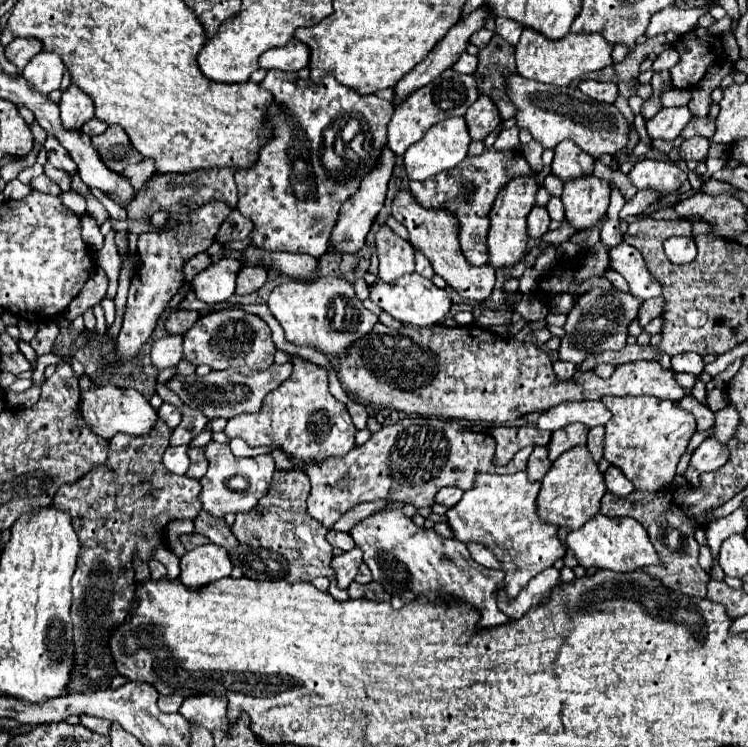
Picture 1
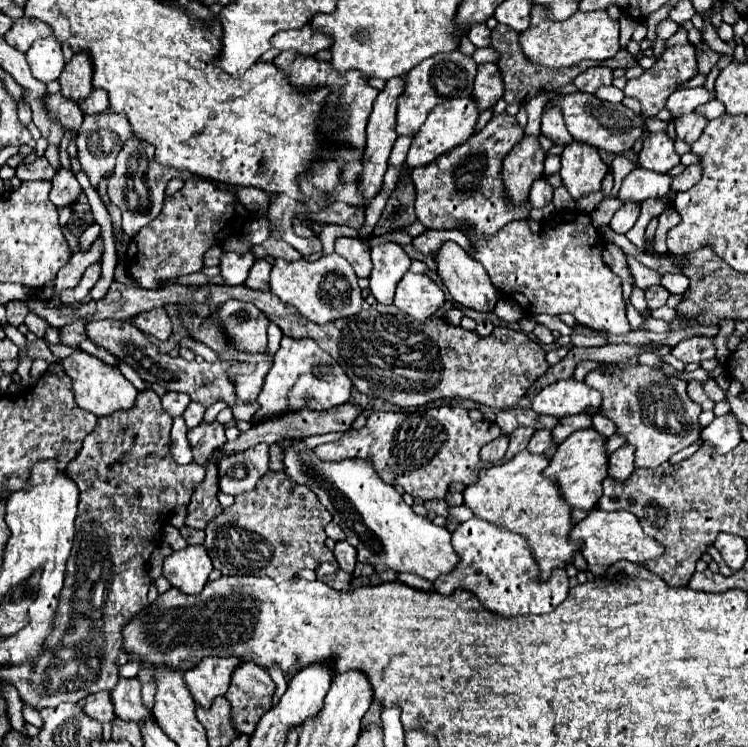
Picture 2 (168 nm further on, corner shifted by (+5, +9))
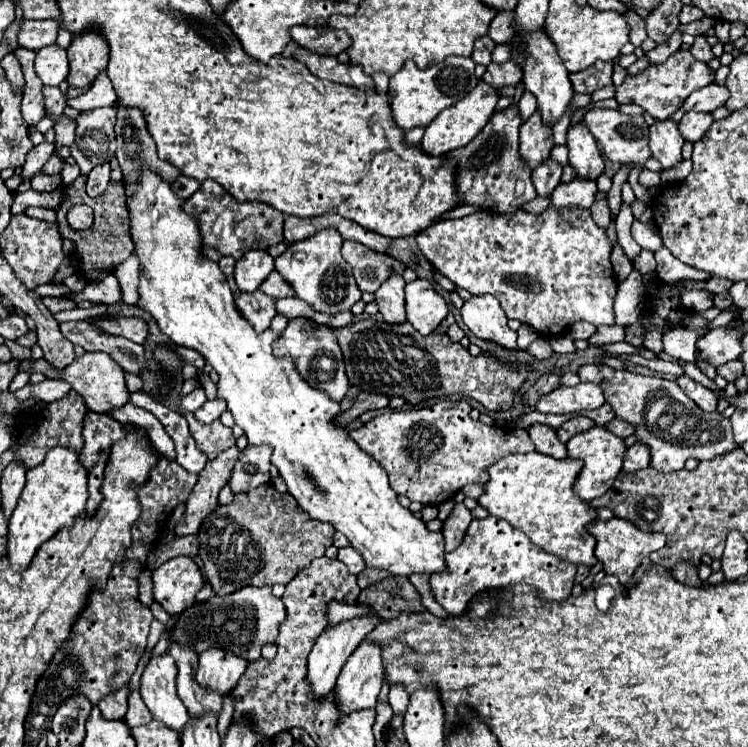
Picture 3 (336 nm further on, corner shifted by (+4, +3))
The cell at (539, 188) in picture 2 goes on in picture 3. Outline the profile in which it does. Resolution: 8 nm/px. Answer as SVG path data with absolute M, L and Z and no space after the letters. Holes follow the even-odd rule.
M551 158L533 168L533 184L539 196L551 196L551 192L559 186L563 174L563 166Z

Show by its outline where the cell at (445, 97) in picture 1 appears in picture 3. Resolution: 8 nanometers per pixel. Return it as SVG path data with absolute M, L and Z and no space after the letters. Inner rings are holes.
M449 56L443 62L435 62L423 70L417 68L415 62L405 62L405 66L391 76L391 84L389 84L395 122L401 126L401 130L427 126L441 110L449 108L465 94L469 94L477 86L477 82L479 80L475 76L475 62L471 58Z

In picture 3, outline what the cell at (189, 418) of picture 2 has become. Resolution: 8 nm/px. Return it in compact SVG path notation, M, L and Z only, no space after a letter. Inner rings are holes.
M215 398L215 400L207 400L207 402L195 412L195 416L199 418L199 422L203 422L203 424L211 424L211 422L217 420L225 410L227 410L225 402L223 402L221 398Z

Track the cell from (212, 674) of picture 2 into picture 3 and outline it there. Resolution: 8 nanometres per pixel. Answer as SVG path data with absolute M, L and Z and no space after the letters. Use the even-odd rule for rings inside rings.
M211 648L199 654L197 682L219 694L227 694L235 688L239 676L245 672L247 660L235 656L233 652Z

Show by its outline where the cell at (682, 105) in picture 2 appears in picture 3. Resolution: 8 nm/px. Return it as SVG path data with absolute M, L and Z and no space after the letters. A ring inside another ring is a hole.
M711 84L707 88L701 88L697 92L693 92L685 104L683 104L683 110L689 112L689 110L697 110L697 112L713 112L715 108L719 106L725 106L729 98L729 90L721 84Z

